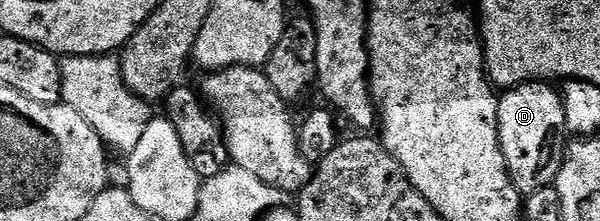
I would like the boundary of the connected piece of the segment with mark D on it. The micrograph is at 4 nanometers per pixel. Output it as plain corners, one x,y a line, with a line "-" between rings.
543,81
521,83
498,97
498,139
506,159
512,186
521,195
549,188
555,182
562,160
560,136
565,136
564,101
551,84

